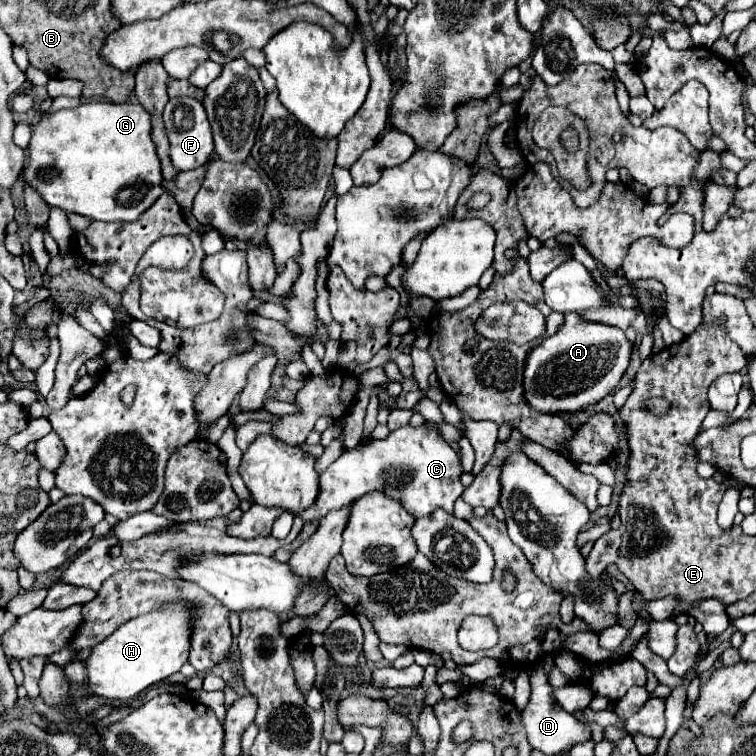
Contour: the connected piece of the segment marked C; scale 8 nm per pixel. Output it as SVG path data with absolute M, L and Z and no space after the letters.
M426 422L418 428L402 426L390 432L384 440L368 440L358 448L346 448L342 456L320 474L318 500L298 516L306 522L320 520L326 516L326 512L342 508L362 498L362 494L374 490L382 490L388 496L402 500L406 510L412 512L416 518L428 516L436 508L452 512L456 498L464 492L460 476L462 466L458 462L458 454L446 444L436 424Z

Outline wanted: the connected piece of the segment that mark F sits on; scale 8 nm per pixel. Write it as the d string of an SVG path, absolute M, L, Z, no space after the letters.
M170 98L164 108L164 126L170 140L170 158L178 170L192 170L208 162L214 152L214 140L210 134L210 124L202 102L196 98Z

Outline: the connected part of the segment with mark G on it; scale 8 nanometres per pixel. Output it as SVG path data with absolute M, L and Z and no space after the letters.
M88 102L74 110L58 110L42 116L30 138L30 164L24 170L24 178L26 182L30 180L30 184L50 206L58 206L66 212L76 212L102 222L136 220L158 200L158 196L166 192L162 190L164 178L150 130L152 120L146 114L146 108L140 104Z

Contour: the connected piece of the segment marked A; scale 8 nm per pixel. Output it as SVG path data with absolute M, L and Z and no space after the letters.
M566 314L564 326L552 338L536 346L524 372L526 400L538 412L576 412L600 402L614 392L632 356L632 342L624 330L598 322L584 322L578 314Z

